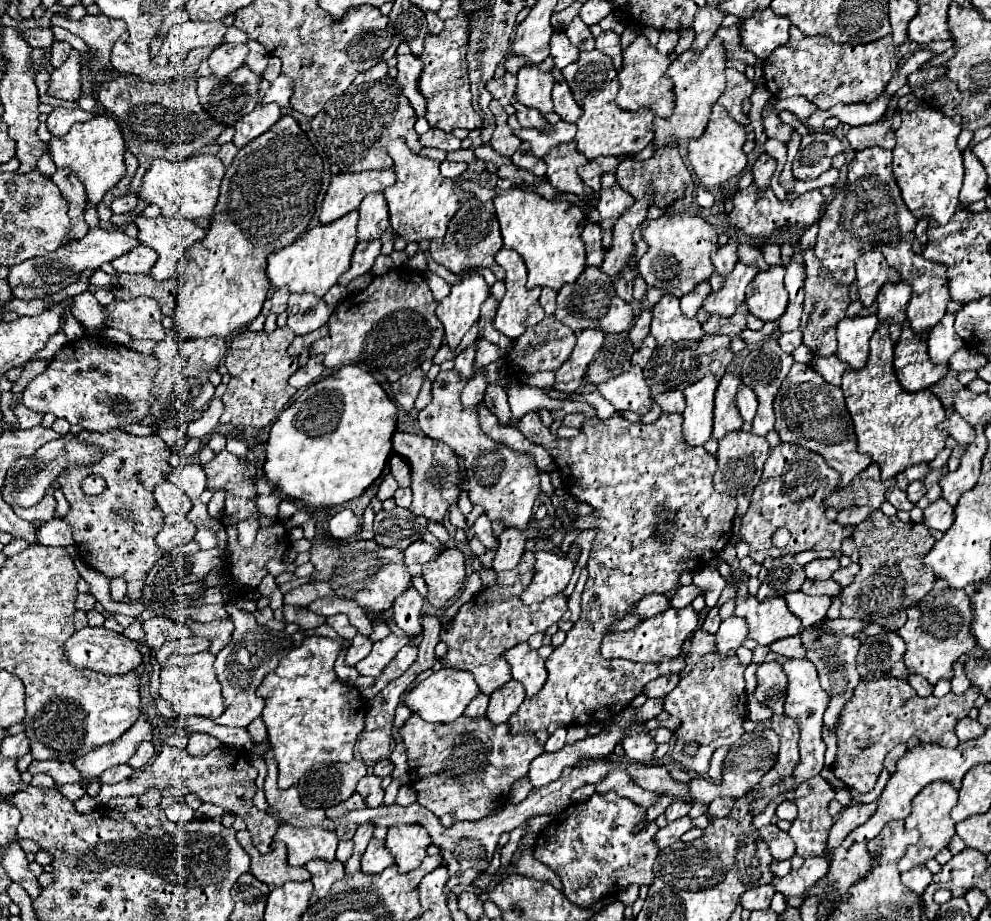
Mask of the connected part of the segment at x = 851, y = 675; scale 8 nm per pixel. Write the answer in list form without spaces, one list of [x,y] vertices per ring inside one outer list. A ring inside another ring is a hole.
[[[816,622],[814,626],[804,628],[800,632],[800,638],[802,638],[802,644],[806,646],[806,660],[810,660],[816,666],[822,688],[832,696],[830,706],[824,714],[824,724],[828,728],[836,730],[838,714],[840,714],[842,706],[852,698],[854,688],[860,684],[860,674],[856,670],[856,654],[858,654],[858,648],[860,648],[860,640],[852,638],[852,636],[844,636],[844,634],[836,636],[830,630],[826,630],[822,626],[822,622]]]

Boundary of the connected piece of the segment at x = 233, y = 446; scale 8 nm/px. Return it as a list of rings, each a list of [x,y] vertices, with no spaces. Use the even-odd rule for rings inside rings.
[[[228,438],[226,450],[232,452],[232,454],[236,454],[236,456],[240,456],[240,458],[248,456],[248,446],[242,440],[238,440],[238,438]]]

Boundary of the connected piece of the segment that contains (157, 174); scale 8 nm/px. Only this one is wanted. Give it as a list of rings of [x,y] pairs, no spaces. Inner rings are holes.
[[[200,154],[186,158],[182,162],[154,160],[150,164],[150,170],[142,178],[142,188],[138,196],[148,200],[150,204],[160,206],[162,216],[166,218],[196,220],[202,216],[212,216],[220,192],[220,182],[224,178],[224,170],[224,164],[214,154]]]

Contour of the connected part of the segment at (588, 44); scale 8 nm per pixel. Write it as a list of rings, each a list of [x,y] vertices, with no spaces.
[[[576,16],[568,28],[566,28],[566,34],[570,38],[570,42],[580,48],[580,50],[594,50],[594,36],[590,32],[590,28],[582,22],[580,16]]]

